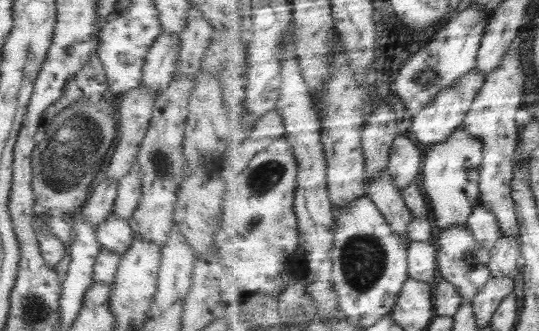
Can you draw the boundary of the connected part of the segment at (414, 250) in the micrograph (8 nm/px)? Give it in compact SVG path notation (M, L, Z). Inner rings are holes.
M413 241L410 250L410 274L417 281L433 283L437 279L438 250L432 243Z

